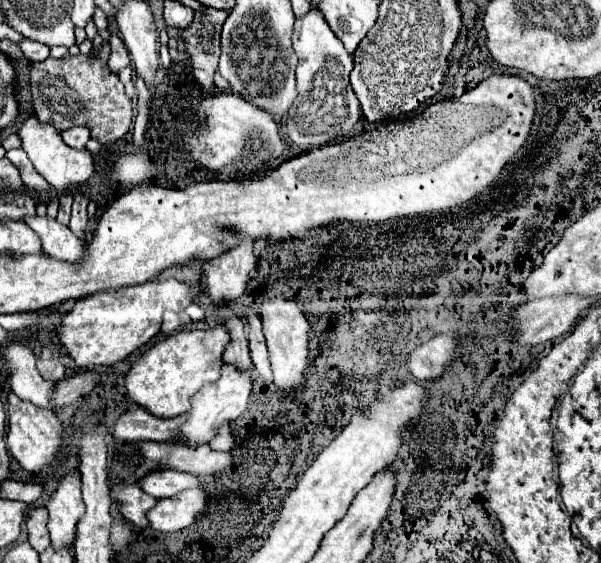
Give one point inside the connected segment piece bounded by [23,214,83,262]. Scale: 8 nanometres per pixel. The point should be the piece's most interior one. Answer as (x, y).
(58, 241)

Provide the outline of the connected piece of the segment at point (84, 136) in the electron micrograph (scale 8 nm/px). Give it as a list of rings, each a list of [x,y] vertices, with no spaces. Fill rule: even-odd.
[[[73,126],[73,128],[67,128],[65,132],[61,132],[63,136],[63,142],[71,148],[85,148],[87,140],[89,140],[89,128],[83,128],[83,126]]]

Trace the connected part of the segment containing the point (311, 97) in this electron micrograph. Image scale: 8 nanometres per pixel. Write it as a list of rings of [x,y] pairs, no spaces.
[[[315,6],[311,8],[305,16],[297,18],[295,22],[295,32],[293,32],[293,48],[299,56],[299,64],[297,64],[297,98],[293,102],[293,106],[289,108],[289,116],[287,116],[287,134],[289,138],[305,152],[317,148],[317,146],[325,146],[343,138],[349,138],[355,134],[355,126],[361,120],[361,106],[359,100],[349,84],[349,72],[353,70],[353,56],[345,52],[341,40],[331,32],[327,20],[323,18],[321,10]]]

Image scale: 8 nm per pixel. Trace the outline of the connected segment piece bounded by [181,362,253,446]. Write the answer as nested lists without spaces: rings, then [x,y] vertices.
[[[223,362],[221,366],[221,378],[213,384],[205,384],[191,400],[191,418],[183,424],[181,432],[187,438],[187,442],[183,444],[207,444],[213,436],[215,430],[225,424],[225,422],[233,422],[237,420],[249,402],[249,394],[251,394],[251,382],[253,382],[253,372],[251,370],[239,370],[235,364],[227,364]]]

